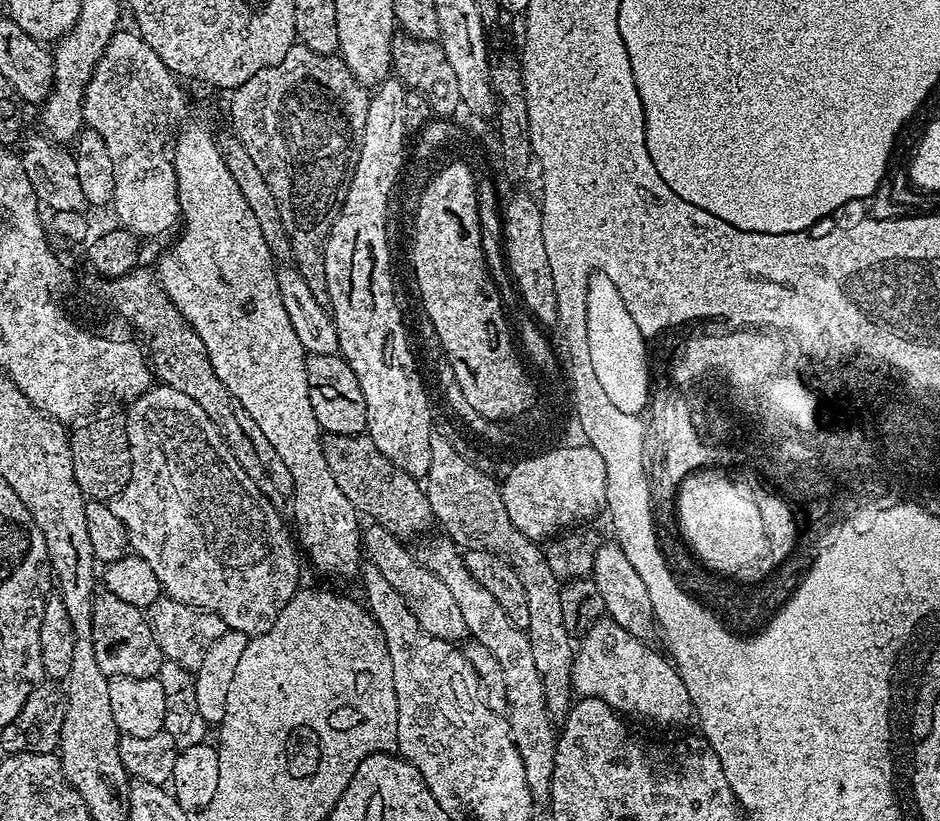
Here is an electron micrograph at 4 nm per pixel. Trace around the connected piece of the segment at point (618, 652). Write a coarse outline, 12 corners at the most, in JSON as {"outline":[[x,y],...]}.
{"outline":[[600,619],[572,687],[656,724],[693,715],[663,651]]}

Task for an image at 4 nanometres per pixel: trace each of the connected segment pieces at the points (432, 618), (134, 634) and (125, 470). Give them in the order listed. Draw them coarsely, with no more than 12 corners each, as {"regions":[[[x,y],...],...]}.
{"regions":[[[382,526],[362,548],[402,594],[418,626],[460,642],[468,627],[454,593]],[[107,590],[92,602],[94,659],[109,678],[159,677],[148,617]],[[123,421],[81,423],[69,435],[74,478],[110,502],[129,482]]]}

